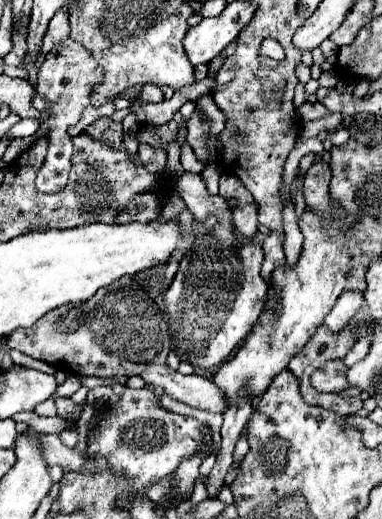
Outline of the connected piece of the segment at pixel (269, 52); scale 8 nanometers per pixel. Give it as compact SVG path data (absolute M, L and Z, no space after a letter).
M266 38L266 40L262 42L260 54L268 56L268 58L272 58L272 60L276 60L276 62L282 62L282 60L284 60L284 50L282 50L280 42L274 40L274 38Z

